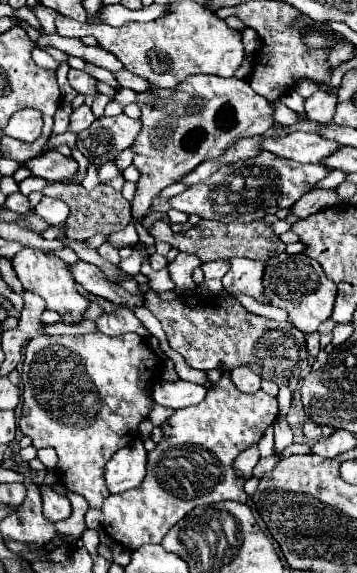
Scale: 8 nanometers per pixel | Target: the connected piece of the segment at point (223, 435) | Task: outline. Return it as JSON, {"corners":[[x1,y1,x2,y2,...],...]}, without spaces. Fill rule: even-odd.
{"corners":[[222,372,220,380,214,382,208,388,206,398,198,406,188,406,174,410,174,414,160,426,164,432,162,442,156,444,152,452,148,452,148,462,146,462,146,478,142,480,140,486,126,490,122,494,112,494,104,500,102,512,104,512,104,530,108,536,112,536,114,542,124,544,130,550,140,548,142,544,160,544,166,532,182,520,194,506,202,504,212,504,212,502,222,502,222,500,234,500,234,502,246,502,246,494,242,490,244,478,236,476,236,470,232,468,234,458,258,442,264,434,264,430,276,420,278,416,278,402,276,398,268,396,264,390,246,394,240,392,232,378,230,372]]}

